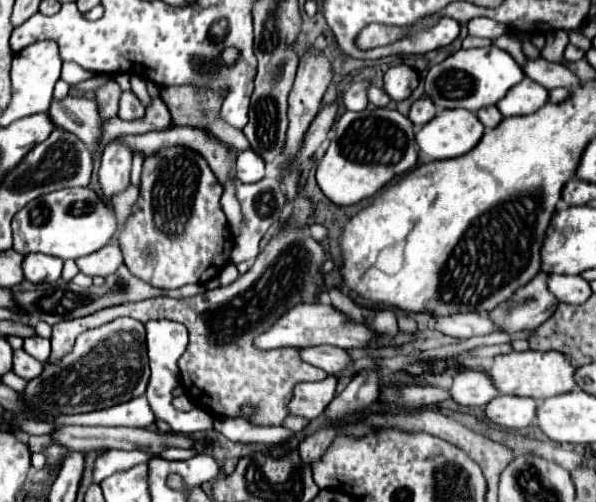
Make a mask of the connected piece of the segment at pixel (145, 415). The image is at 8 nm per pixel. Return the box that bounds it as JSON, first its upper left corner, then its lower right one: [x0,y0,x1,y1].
[55,397,155,427]

